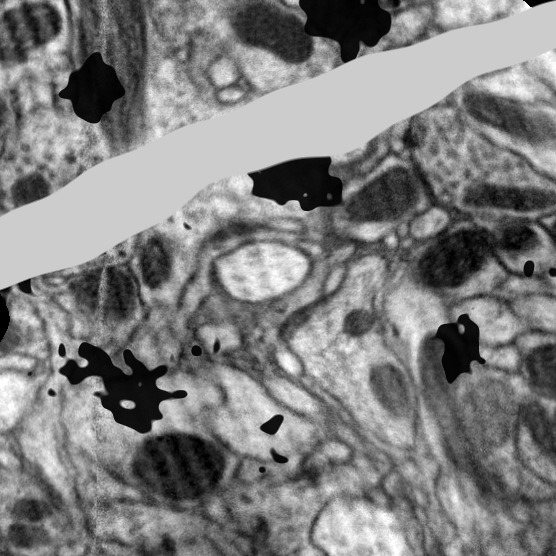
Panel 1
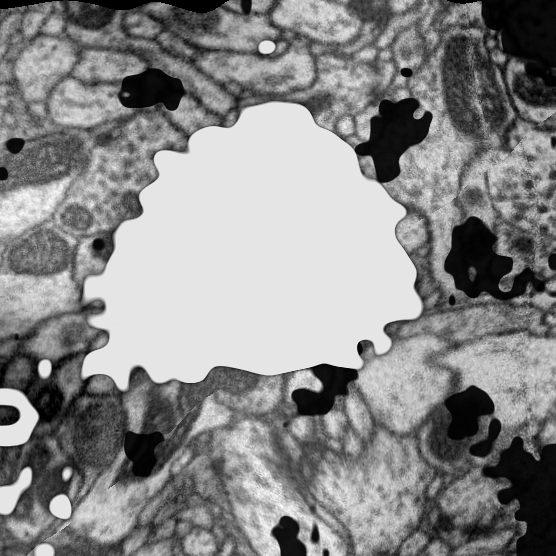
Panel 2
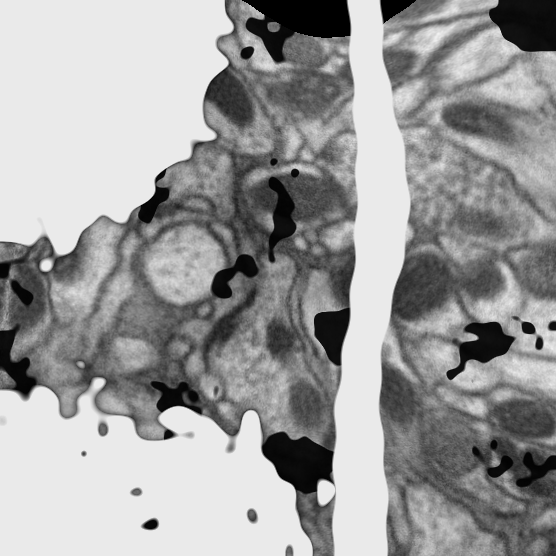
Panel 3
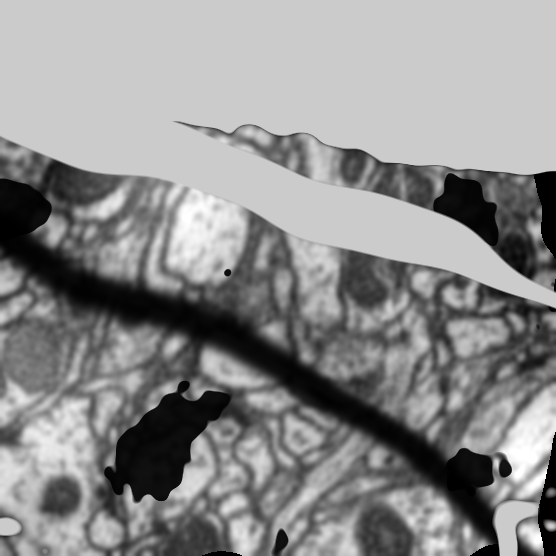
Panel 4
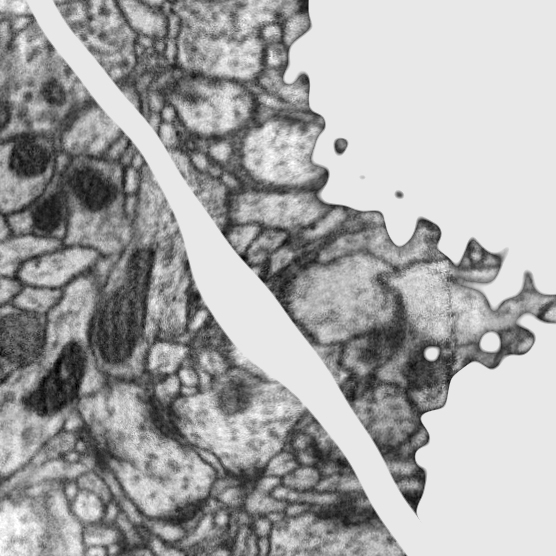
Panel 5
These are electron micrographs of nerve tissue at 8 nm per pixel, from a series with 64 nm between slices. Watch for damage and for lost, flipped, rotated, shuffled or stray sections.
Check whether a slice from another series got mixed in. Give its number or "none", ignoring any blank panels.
none

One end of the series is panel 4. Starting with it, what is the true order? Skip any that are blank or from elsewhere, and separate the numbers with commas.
4, 3, 1, 2, 5

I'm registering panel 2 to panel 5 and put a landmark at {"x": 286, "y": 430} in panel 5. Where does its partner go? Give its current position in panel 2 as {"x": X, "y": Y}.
{"x": 418, "y": 503}

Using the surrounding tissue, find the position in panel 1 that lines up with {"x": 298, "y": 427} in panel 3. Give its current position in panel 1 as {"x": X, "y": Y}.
{"x": 383, "y": 403}

